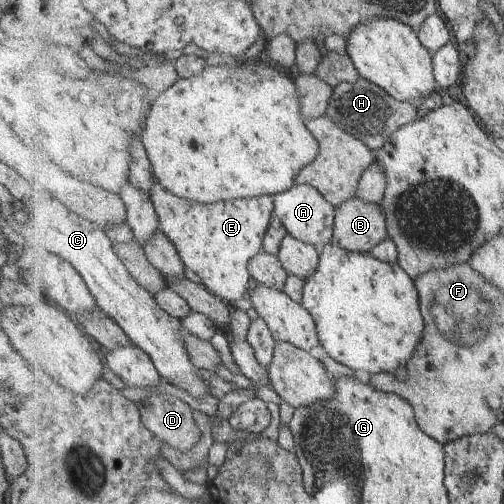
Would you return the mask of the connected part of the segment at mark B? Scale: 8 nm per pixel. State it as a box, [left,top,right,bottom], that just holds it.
[332,197,388,253]

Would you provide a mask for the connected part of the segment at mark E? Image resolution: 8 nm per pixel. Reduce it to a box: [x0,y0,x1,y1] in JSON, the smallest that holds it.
[149,178,276,305]

